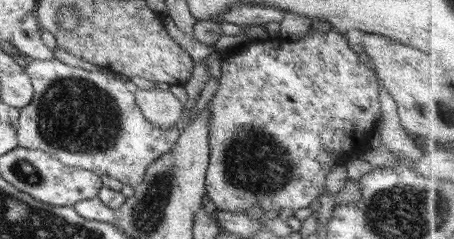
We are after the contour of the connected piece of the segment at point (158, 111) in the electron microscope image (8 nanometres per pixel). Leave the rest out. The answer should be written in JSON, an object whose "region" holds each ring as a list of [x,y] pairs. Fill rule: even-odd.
{"region":[[[157,87],[146,91],[138,88],[134,91],[135,100],[141,112],[154,127],[164,130],[174,125],[178,126],[183,117],[184,104],[170,91],[162,91]]]}

